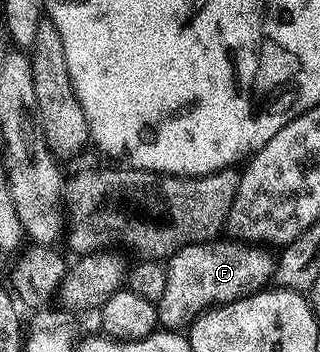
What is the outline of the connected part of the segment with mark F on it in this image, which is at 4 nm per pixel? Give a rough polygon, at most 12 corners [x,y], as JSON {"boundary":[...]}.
{"boundary":[[217,238],[167,261],[159,323],[184,330],[213,305],[267,289],[277,257]]}

